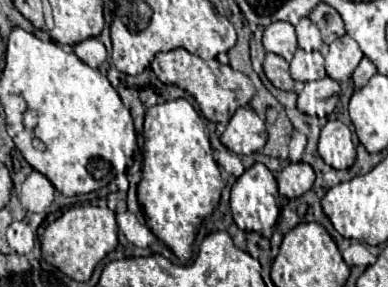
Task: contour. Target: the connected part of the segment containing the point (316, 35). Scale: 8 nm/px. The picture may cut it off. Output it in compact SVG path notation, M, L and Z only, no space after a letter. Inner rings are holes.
M302 17L296 25L296 37L298 37L298 45L306 51L320 51L322 49L322 39L320 39L320 31L318 27L308 19Z

